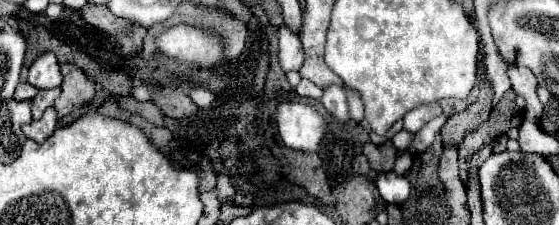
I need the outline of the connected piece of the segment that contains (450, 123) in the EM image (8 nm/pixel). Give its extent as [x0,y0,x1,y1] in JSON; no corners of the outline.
[442,74,492,146]

